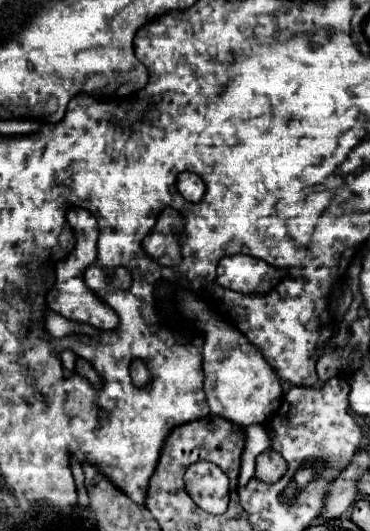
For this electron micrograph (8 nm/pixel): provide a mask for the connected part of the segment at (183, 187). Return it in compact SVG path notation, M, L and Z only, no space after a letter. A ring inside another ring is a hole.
M183 172L177 178L177 188L179 188L179 194L185 200L201 200L203 194L205 194L203 180L197 174L193 174L193 172Z

